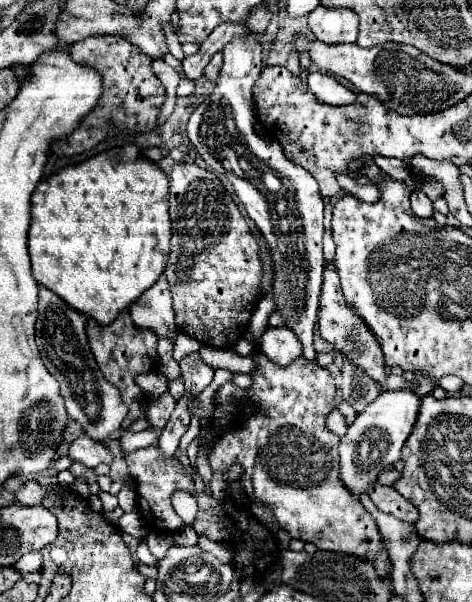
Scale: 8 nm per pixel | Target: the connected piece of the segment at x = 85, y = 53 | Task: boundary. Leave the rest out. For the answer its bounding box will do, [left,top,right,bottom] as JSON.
[53,34,165,156]

